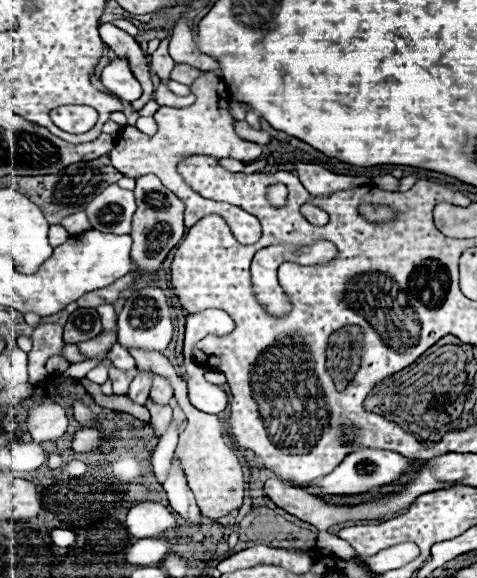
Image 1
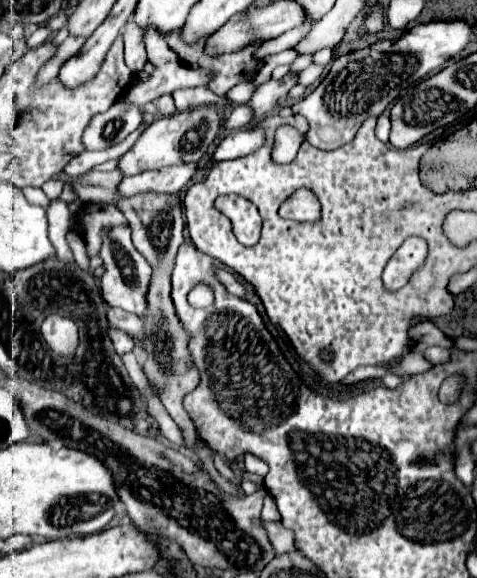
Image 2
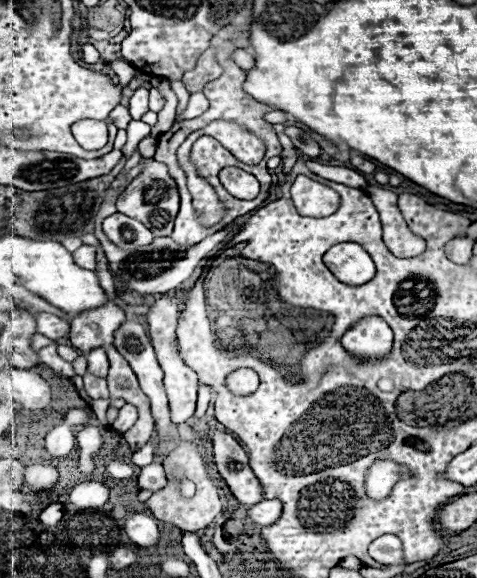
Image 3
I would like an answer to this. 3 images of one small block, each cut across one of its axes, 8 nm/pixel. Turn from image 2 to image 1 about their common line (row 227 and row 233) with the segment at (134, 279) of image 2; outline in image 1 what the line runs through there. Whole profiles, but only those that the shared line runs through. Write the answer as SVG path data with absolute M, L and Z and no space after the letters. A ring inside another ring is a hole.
M110 184L86 206L92 228L116 234L130 234L130 222L134 212L136 200L132 190L124 190L118 184Z

